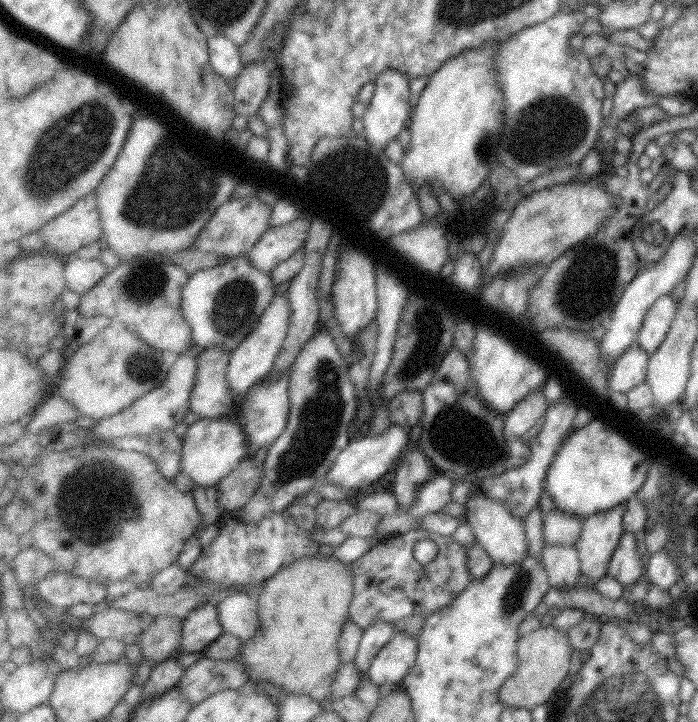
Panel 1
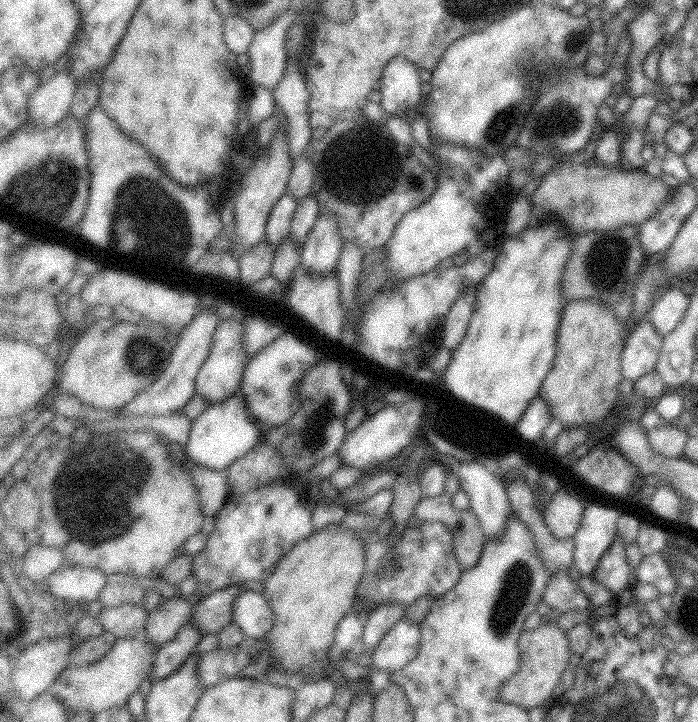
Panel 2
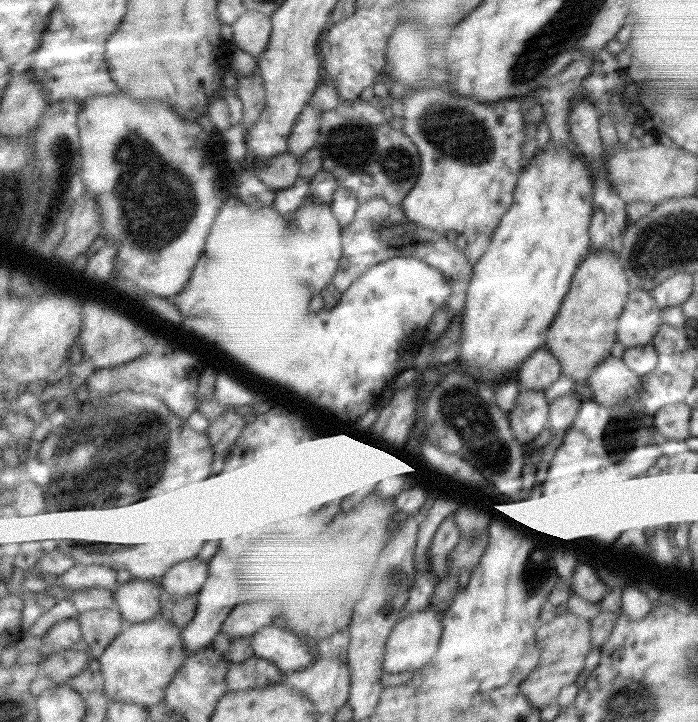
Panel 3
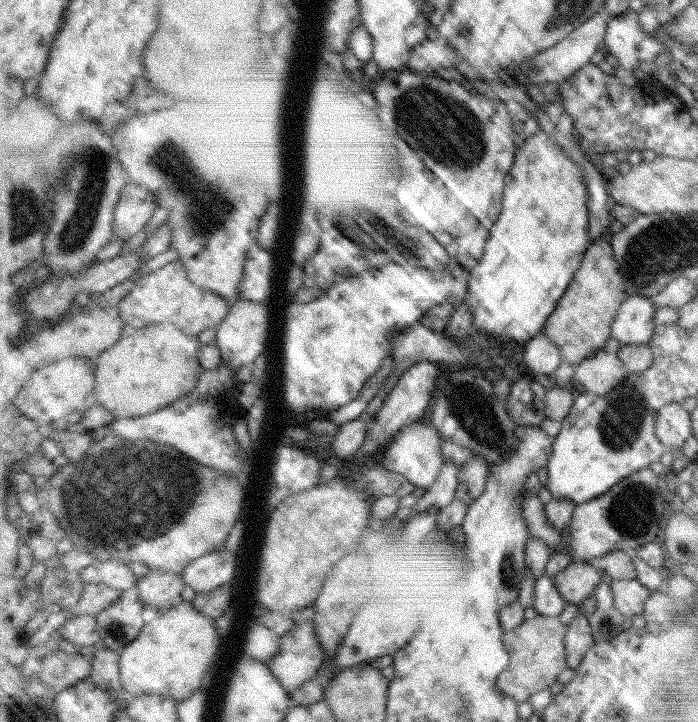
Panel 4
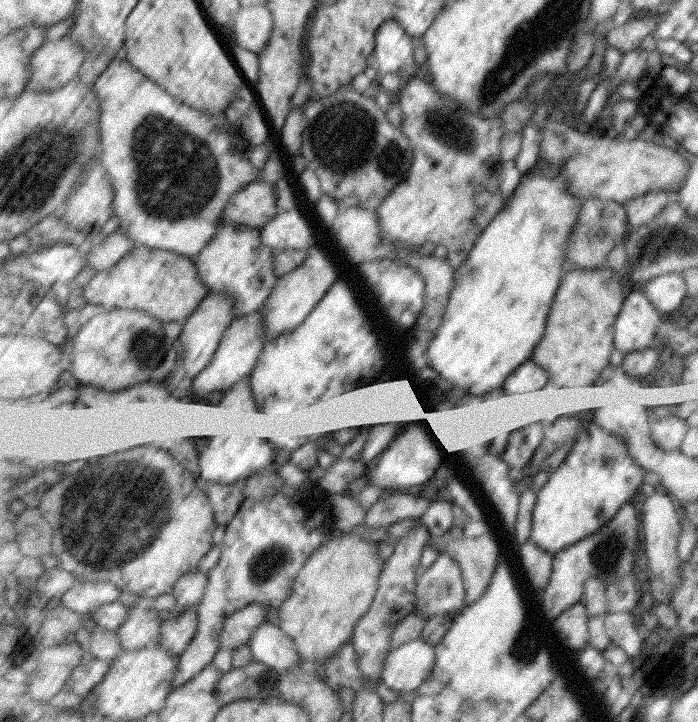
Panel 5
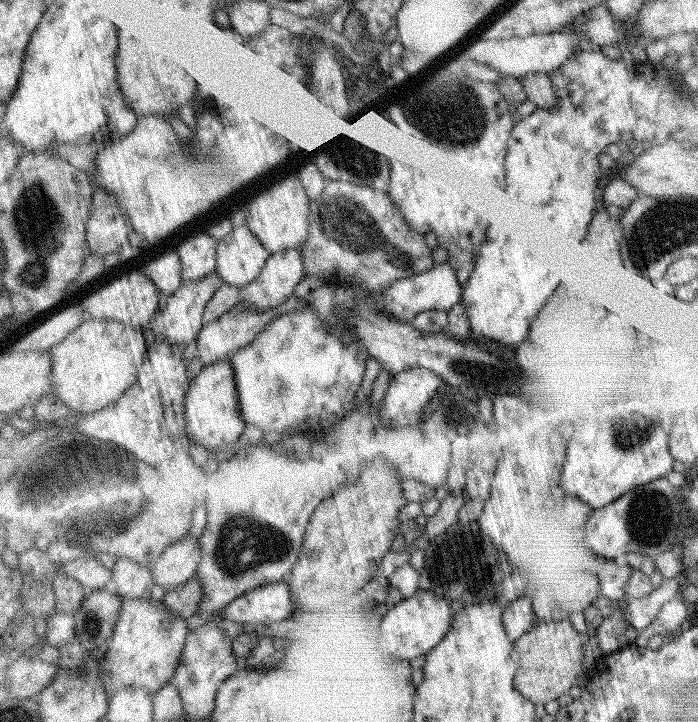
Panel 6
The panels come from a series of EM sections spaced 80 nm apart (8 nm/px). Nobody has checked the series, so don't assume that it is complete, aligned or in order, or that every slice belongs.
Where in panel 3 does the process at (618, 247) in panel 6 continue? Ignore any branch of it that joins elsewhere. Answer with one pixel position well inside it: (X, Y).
(587, 329)

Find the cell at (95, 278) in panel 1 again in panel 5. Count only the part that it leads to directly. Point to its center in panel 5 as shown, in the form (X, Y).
(116, 248)

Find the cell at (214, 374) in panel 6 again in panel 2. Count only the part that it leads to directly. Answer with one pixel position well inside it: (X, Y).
(222, 436)

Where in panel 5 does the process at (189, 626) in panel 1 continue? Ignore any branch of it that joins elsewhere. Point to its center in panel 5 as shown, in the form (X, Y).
(238, 632)

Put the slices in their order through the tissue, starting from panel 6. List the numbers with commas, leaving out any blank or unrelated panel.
6, 4, 3, 5, 2, 1

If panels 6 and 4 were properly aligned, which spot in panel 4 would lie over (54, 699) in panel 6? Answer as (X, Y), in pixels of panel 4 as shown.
(78, 692)

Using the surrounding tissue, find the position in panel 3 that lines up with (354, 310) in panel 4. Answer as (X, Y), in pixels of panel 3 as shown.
(365, 313)

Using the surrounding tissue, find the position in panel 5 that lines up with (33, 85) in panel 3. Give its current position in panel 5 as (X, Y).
(53, 58)

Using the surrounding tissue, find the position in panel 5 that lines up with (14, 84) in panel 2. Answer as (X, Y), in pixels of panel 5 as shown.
(34, 34)

